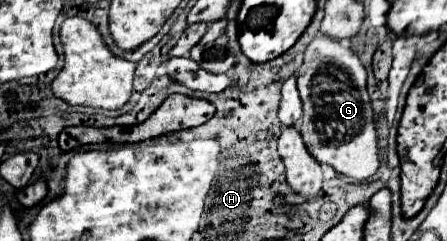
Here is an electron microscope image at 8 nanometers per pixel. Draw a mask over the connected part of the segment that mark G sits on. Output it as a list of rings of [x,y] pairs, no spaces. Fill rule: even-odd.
[[[321,31],[305,49],[305,59],[297,75],[297,89],[303,101],[301,135],[319,163],[331,165],[337,173],[355,181],[367,181],[379,167],[377,133],[373,127],[373,109],[367,95],[367,71],[359,57]]]

